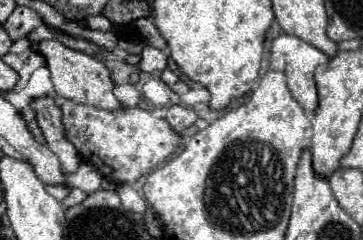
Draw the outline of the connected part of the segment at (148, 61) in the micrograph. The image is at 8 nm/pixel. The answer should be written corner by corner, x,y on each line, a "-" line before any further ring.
146,45
144,51
142,51
142,61
140,61
140,69
144,73
162,73
168,65
168,55
166,51
160,51
156,47
150,47

